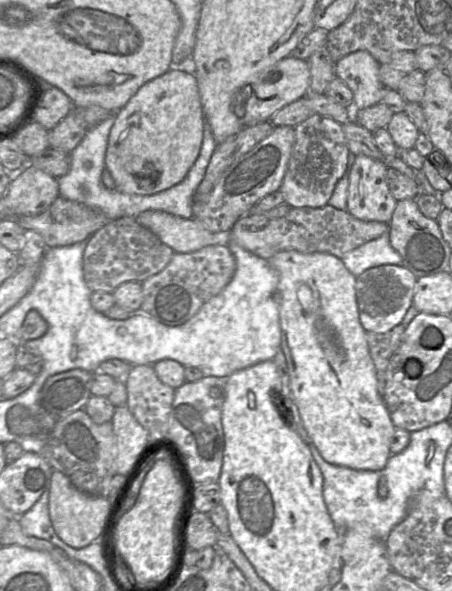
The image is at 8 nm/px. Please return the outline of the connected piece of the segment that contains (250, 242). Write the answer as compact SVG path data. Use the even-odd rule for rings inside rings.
M327 204L318 208L292 207L286 215L279 218L248 212L234 223L228 234L230 240L267 260L280 251L288 250L303 254L328 253L341 259L344 254L380 237L388 230L389 224L359 220L347 210Z

